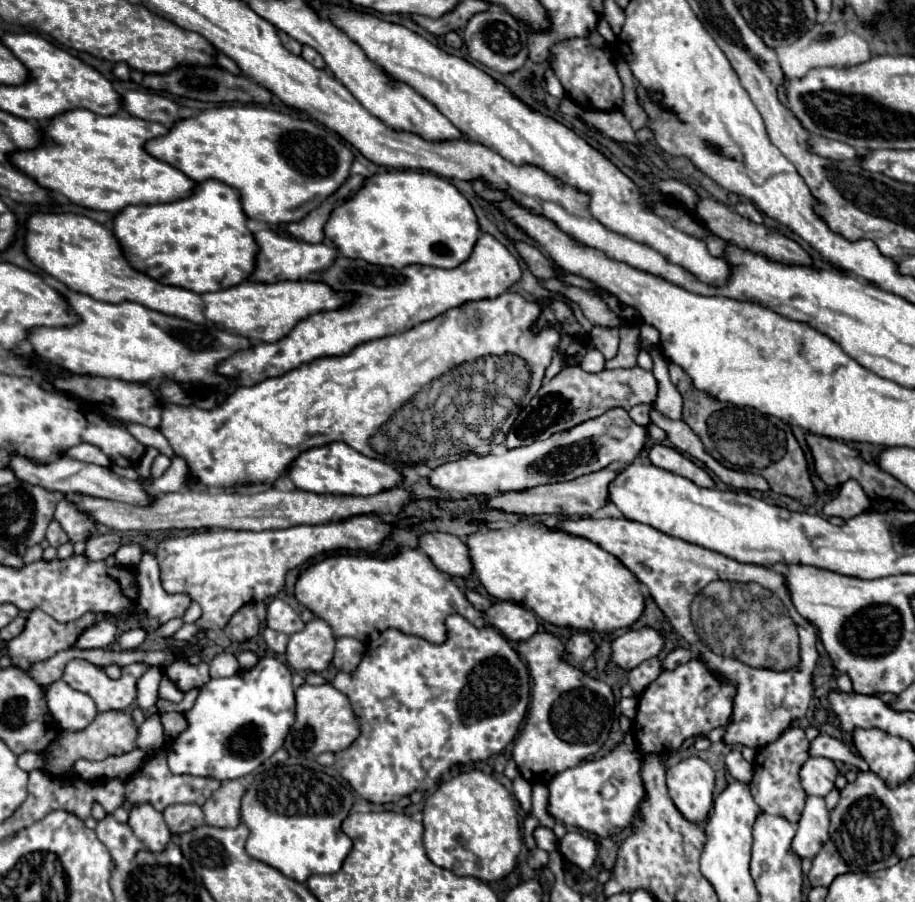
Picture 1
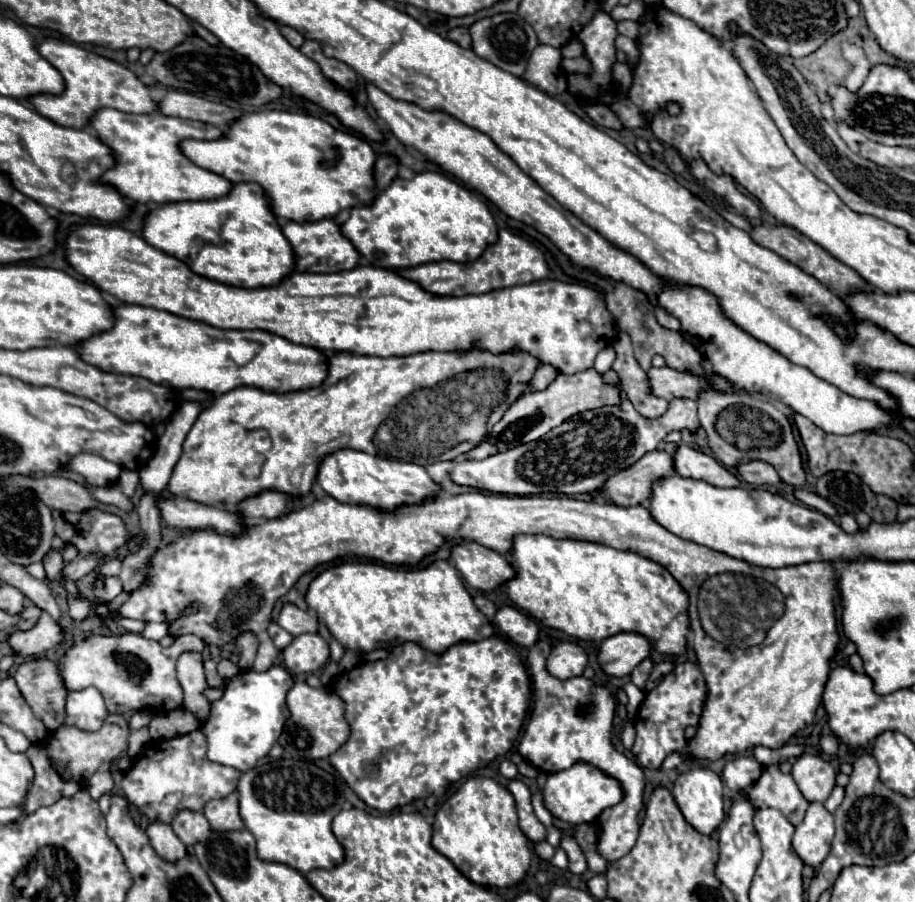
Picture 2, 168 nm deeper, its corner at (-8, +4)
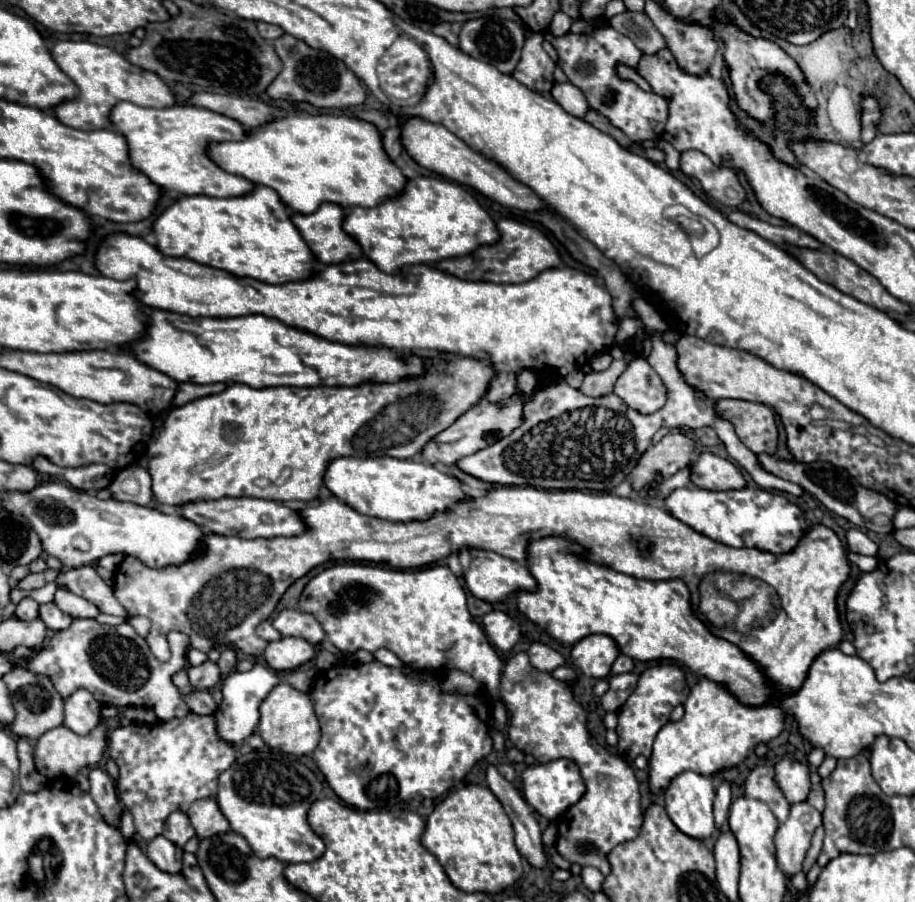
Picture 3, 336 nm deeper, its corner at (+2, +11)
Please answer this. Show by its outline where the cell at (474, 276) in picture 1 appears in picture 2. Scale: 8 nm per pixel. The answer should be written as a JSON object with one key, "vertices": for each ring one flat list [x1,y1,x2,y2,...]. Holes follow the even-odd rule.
{"vertices":[[508,229,498,231,498,241,488,245,480,259,472,263,454,263,454,261,438,261,424,263,410,269,396,269,396,273,408,281,418,283,424,291,436,297,466,297,466,295,484,295,490,291,528,285,534,281,542,281,550,277,544,255,524,237,510,233]]}

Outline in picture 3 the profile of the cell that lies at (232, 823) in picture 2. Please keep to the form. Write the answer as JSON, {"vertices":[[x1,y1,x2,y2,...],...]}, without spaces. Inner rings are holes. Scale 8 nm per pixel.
{"vertices":[[212,798,196,800,188,808,186,814,188,814,190,824,196,830,198,838,210,838,210,836,216,836,216,834,226,834,230,830,228,820,224,818,216,800,212,800]]}

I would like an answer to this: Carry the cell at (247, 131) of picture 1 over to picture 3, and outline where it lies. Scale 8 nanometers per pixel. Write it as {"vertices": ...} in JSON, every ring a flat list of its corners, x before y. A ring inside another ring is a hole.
{"vertices":[[336,114,284,116,278,120,272,120,260,130,250,130,248,138,242,142,210,144,208,150,210,150,210,158,220,168,224,168,226,172,244,176,254,184,276,190,280,200,288,208,300,214,312,214,324,202,334,202,344,208,350,208,350,206,374,208,380,202,386,202,398,196,408,182,402,170,386,154,382,146,382,134,378,132,378,128,372,122,366,122,356,116,336,116]]}

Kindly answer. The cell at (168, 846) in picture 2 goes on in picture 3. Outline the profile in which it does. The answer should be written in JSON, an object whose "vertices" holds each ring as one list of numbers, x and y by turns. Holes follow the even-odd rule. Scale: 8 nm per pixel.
{"vertices":[[156,836,154,840,148,842,148,852,146,854,156,864,156,868,160,868,162,872,180,874,182,864,178,864,176,852,178,852,178,848,170,840,166,840,164,836]]}

